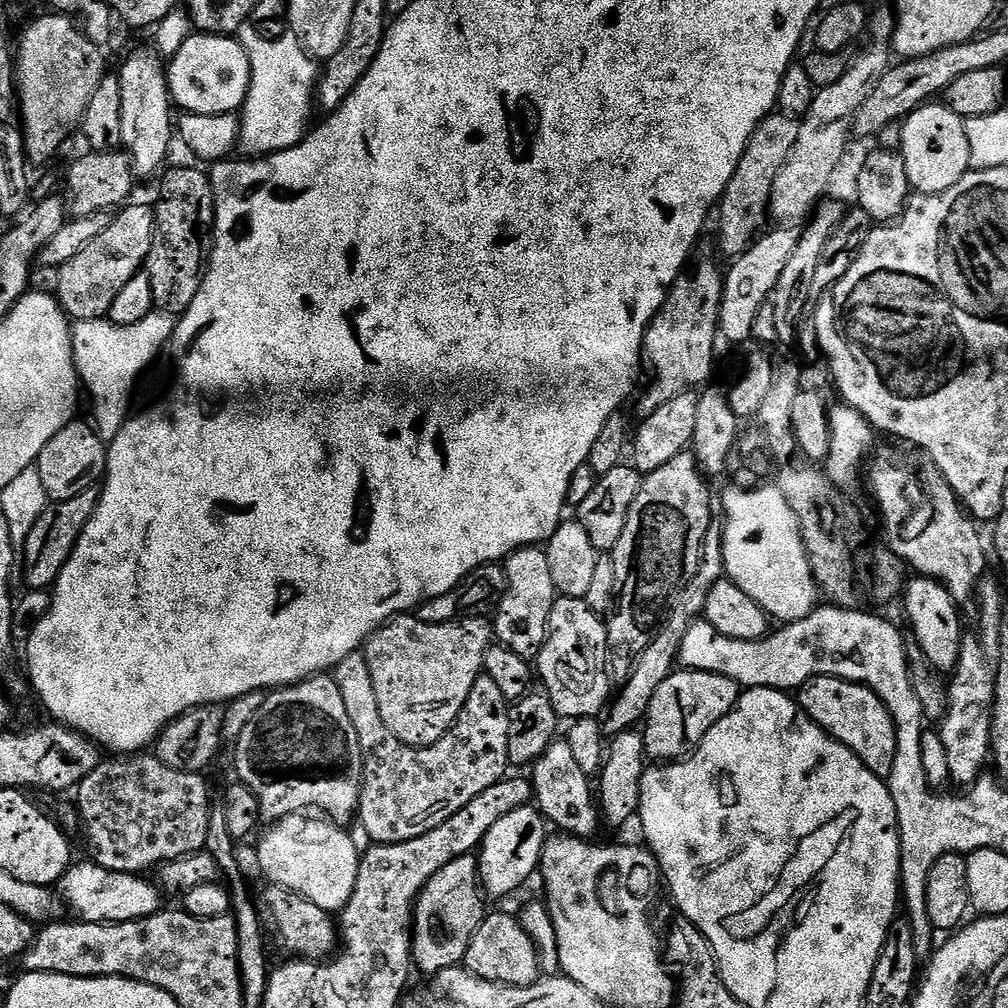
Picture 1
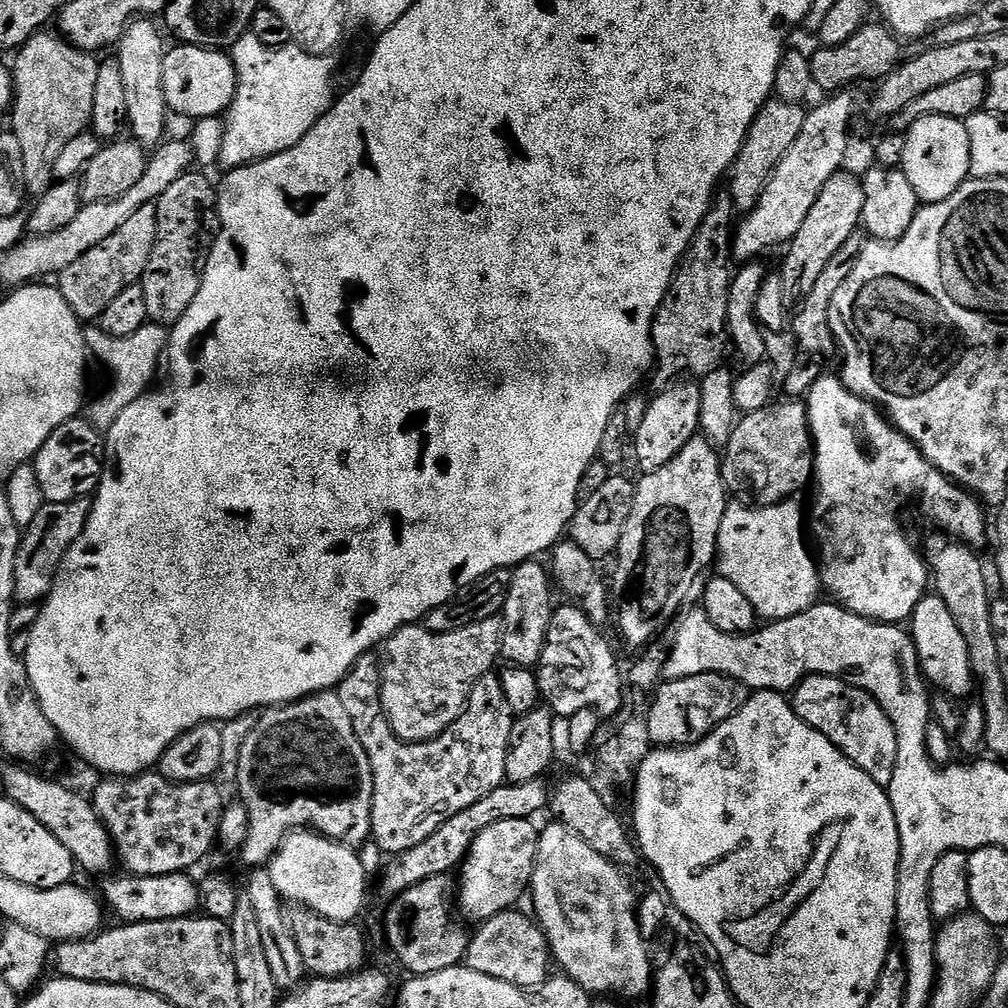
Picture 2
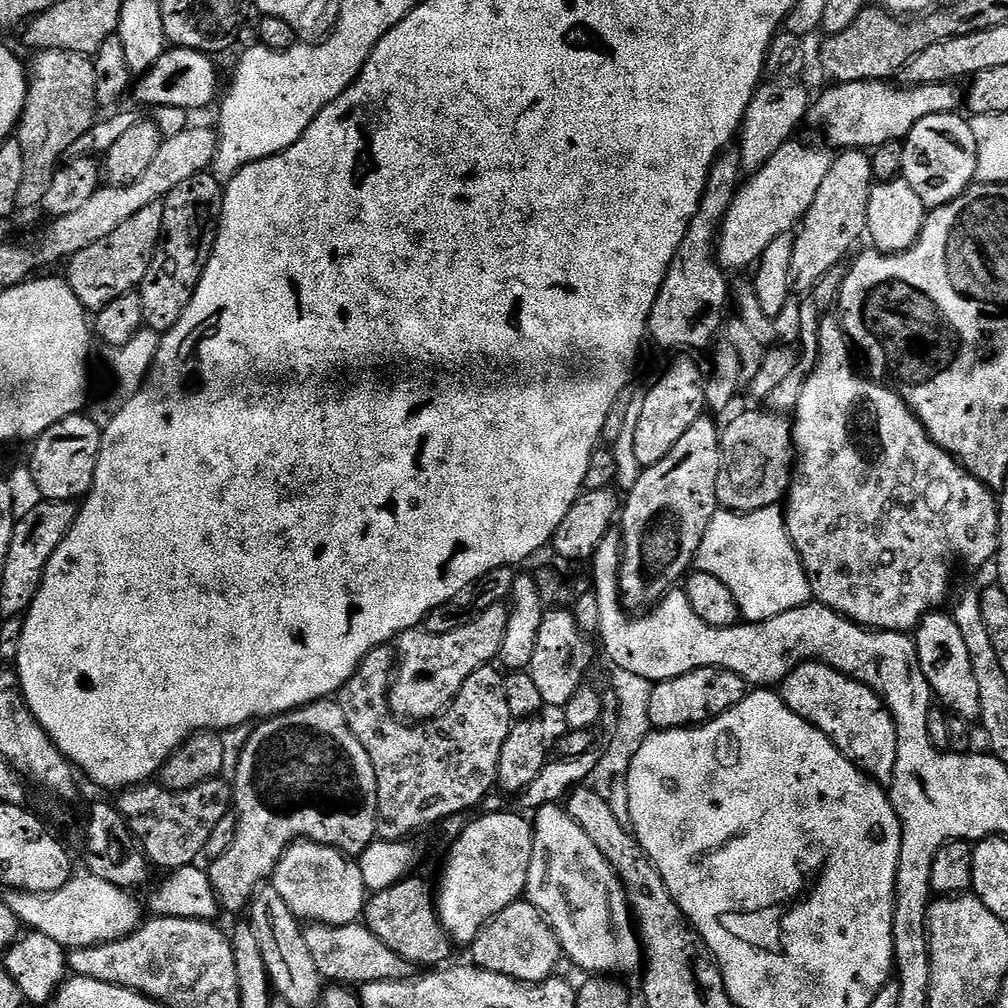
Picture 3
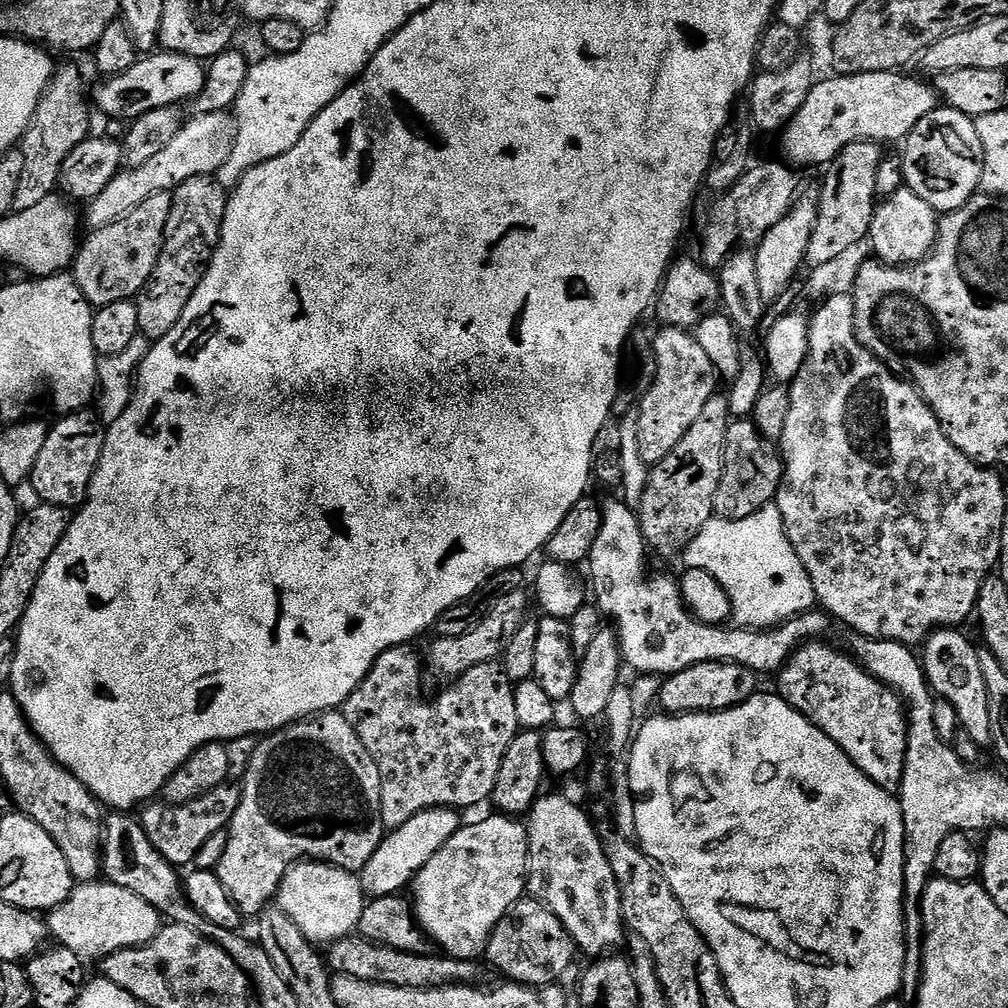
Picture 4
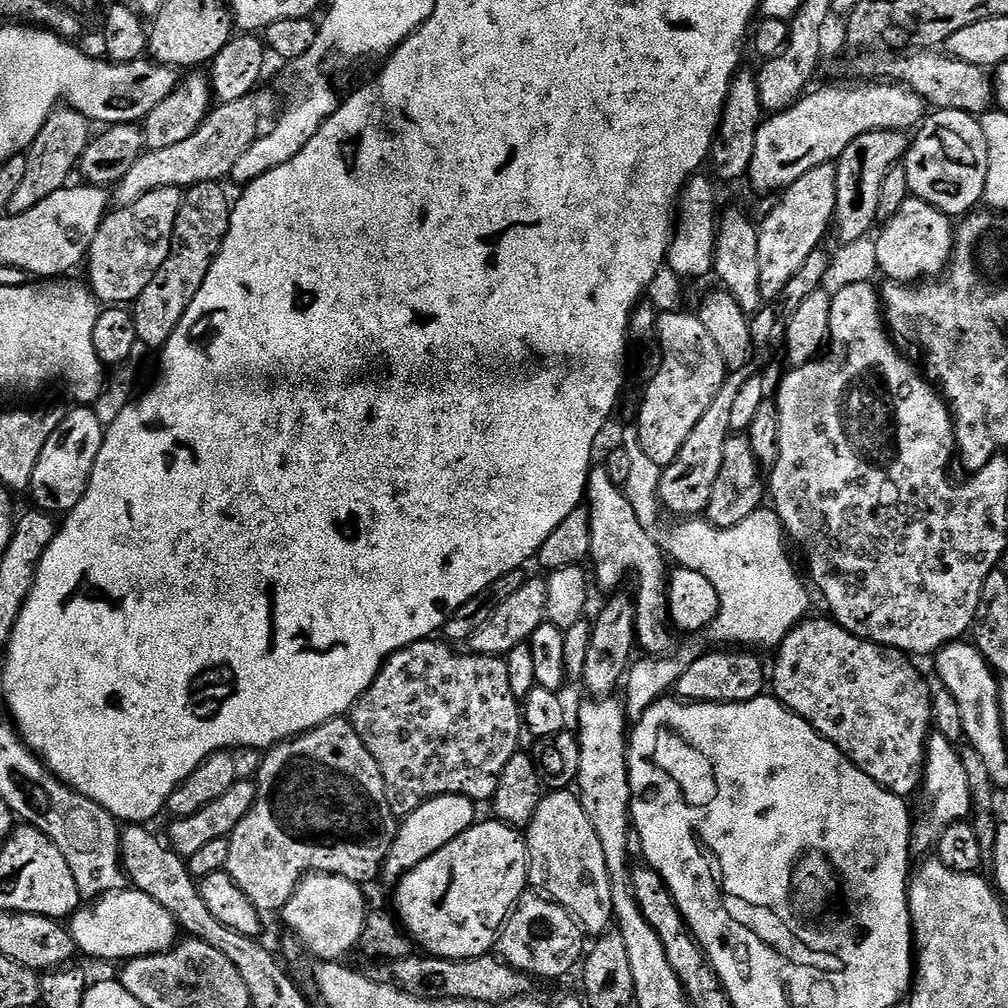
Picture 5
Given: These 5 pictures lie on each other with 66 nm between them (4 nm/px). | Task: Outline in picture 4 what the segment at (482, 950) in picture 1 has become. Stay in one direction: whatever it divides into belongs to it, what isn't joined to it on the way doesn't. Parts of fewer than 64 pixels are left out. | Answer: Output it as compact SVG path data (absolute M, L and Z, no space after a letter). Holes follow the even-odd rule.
M521 898L512 905L492 932L486 949L486 960L504 975L501 977L533 986L563 981L575 956L578 956L578 949L566 926L562 926L560 919L535 898Z

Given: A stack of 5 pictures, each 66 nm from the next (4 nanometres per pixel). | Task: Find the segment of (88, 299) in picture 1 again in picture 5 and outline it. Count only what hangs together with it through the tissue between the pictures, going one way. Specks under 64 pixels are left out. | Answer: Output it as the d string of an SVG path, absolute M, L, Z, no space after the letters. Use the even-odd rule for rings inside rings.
M159 188L142 194L138 202L125 208L109 211L101 220L88 251L87 283L93 296L104 306L131 305L154 282L154 274L162 270L162 262L172 249L174 222L184 201L184 192L178 188Z

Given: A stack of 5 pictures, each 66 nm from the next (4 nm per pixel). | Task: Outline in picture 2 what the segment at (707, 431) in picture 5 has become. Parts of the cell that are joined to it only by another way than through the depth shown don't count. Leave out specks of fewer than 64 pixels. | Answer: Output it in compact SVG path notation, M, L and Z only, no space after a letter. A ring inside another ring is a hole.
M703 434L696 435L693 440L690 442L686 442L686 446L682 446L682 450L678 450L678 454L674 454L674 458L670 458L670 462L666 462L666 466L662 466L658 470L654 470L653 472L643 473L639 477L641 480L638 480L636 484L636 493L634 494L634 502L632 503L632 509L630 510L630 518L626 518L626 526L622 530L622 538L620 539L620 546L616 549L614 553L614 561L616 560L616 573L613 574L612 580L610 579L610 596L614 601L614 624L616 620L616 624L620 627L620 636L625 640L626 643L629 644L632 648L637 648L637 650L643 649L645 646L650 645L657 639L656 636L660 631L663 630L664 627L671 625L673 621L677 619L678 613L685 607L684 599L687 598L688 595L692 592L692 587L696 584L696 579L700 576L700 571L703 570L704 567L707 566L708 563L713 563L714 557L716 556L716 539L718 538L718 530L722 526L722 518L724 517L724 509L726 507L726 501L724 501L724 496L726 497L726 489L724 487L724 473L722 471L722 456L718 451L717 445L713 444L711 440L707 440Z

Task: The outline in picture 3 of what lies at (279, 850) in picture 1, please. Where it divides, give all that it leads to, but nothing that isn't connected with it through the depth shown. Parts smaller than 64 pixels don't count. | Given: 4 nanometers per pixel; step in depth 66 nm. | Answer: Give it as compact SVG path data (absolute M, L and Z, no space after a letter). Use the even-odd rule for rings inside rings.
M297 842L291 845L278 862L270 884L282 894L292 913L304 922L354 924L361 919L366 903L359 863L325 844Z

